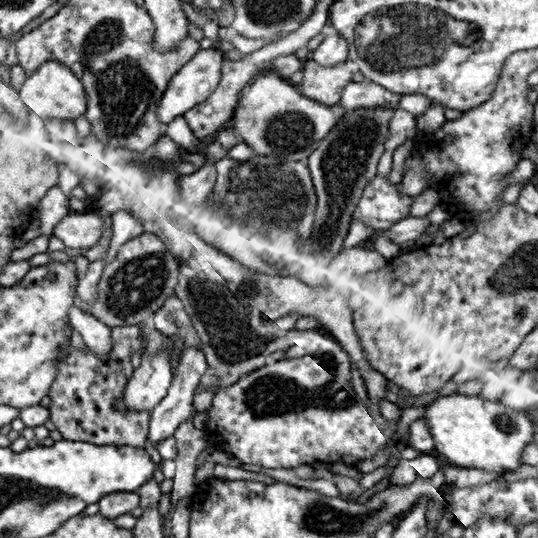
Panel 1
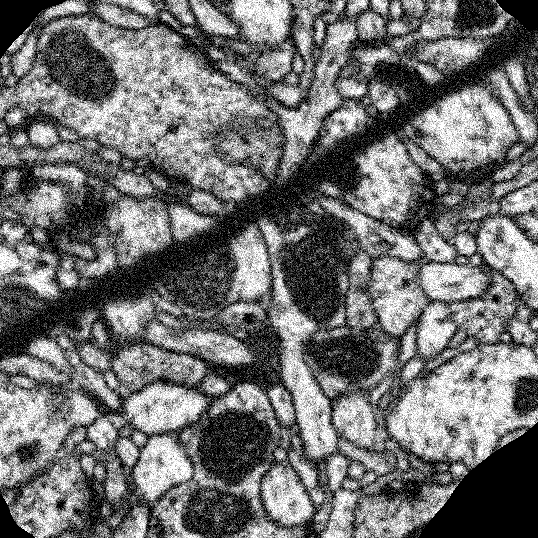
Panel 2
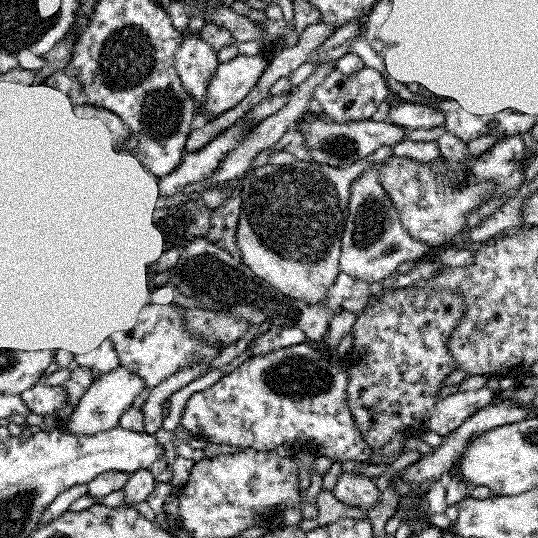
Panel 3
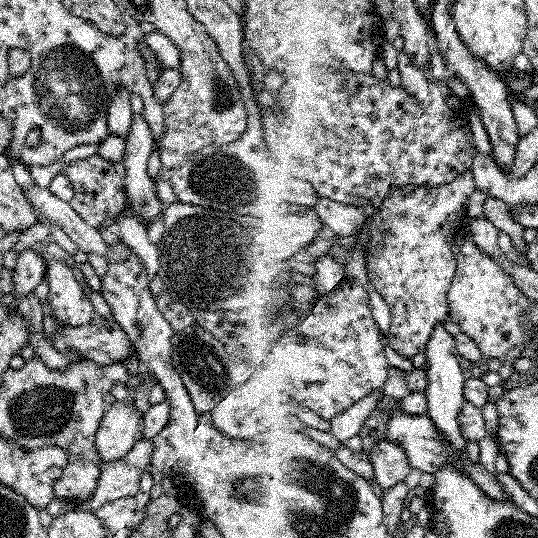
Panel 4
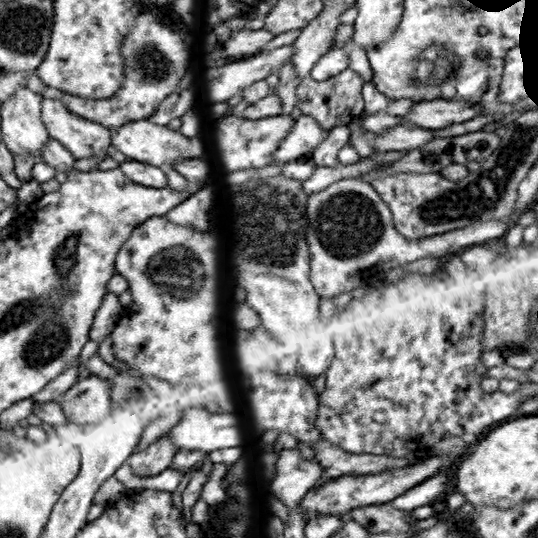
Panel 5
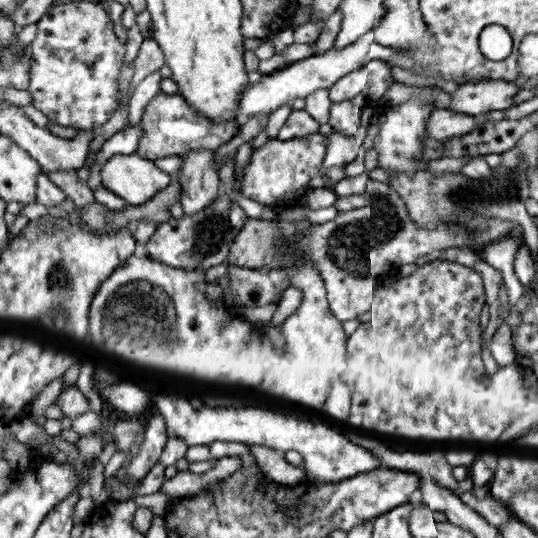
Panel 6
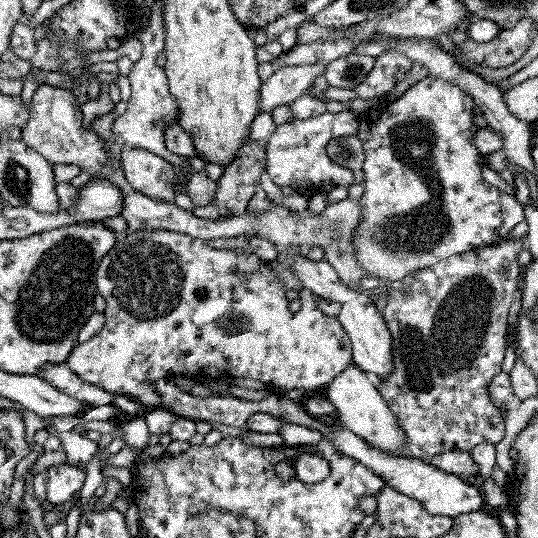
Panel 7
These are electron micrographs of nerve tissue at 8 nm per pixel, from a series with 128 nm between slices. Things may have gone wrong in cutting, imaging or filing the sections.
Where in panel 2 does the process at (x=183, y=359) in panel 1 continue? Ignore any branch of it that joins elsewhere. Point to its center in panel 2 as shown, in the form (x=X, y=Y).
(x=437, y=249)

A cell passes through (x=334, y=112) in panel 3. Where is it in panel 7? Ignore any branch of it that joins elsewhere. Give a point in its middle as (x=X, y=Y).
(x=389, y=69)

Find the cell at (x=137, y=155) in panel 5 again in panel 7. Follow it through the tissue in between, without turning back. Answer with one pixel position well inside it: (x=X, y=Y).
(x=148, y=174)

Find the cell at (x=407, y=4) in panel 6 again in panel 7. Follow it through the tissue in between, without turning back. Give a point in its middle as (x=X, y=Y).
(x=518, y=136)

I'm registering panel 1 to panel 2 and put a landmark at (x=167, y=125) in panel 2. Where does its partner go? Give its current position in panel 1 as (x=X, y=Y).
(x=446, y=287)

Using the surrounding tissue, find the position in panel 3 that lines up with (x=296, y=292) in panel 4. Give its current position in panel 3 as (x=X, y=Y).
(x=250, y=305)

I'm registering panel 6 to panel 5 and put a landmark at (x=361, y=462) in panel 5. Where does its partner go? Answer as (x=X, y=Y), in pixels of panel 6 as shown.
(x=397, y=455)

